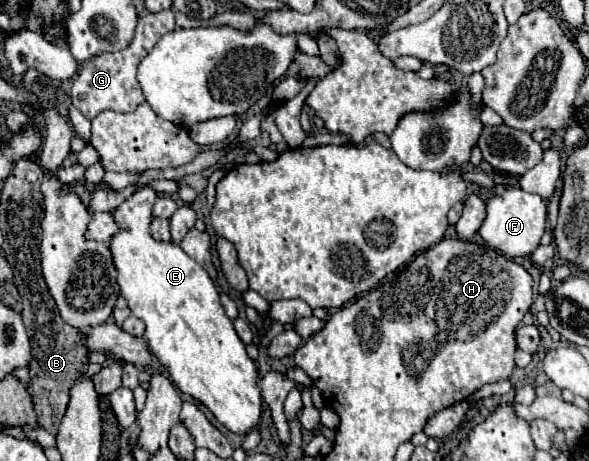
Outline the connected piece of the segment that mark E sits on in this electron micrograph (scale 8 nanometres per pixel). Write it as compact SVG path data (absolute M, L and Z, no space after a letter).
M146 187L126 199L120 207L112 211L114 221L118 225L118 233L110 239L108 247L112 253L112 261L116 267L116 283L120 295L126 299L134 317L144 321L146 331L144 337L150 345L150 351L158 357L158 361L168 369L174 385L202 401L214 417L232 433L250 433L260 423L262 413L262 395L258 387L258 371L254 361L246 353L246 345L240 341L238 333L232 327L232 321L224 313L218 297L218 289L214 287L208 273L188 257L180 245L172 241L152 239L150 223L152 223L152 205L156 201L156 191Z

